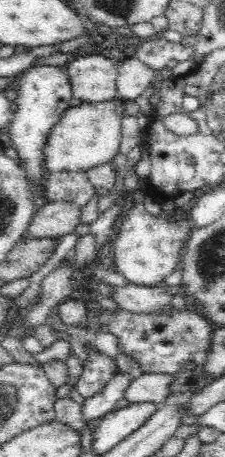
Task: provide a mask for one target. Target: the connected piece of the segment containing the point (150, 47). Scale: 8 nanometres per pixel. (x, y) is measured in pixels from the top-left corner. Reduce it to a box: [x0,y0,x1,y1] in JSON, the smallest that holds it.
[135,36,193,71]

